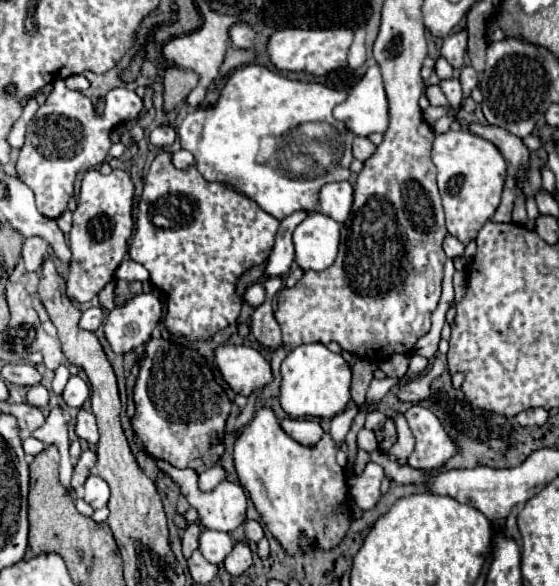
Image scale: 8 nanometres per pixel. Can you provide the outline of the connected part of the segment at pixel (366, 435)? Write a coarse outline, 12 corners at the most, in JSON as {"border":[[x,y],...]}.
{"border":[[362,429],[356,447],[372,453],[378,449],[374,431]]}

